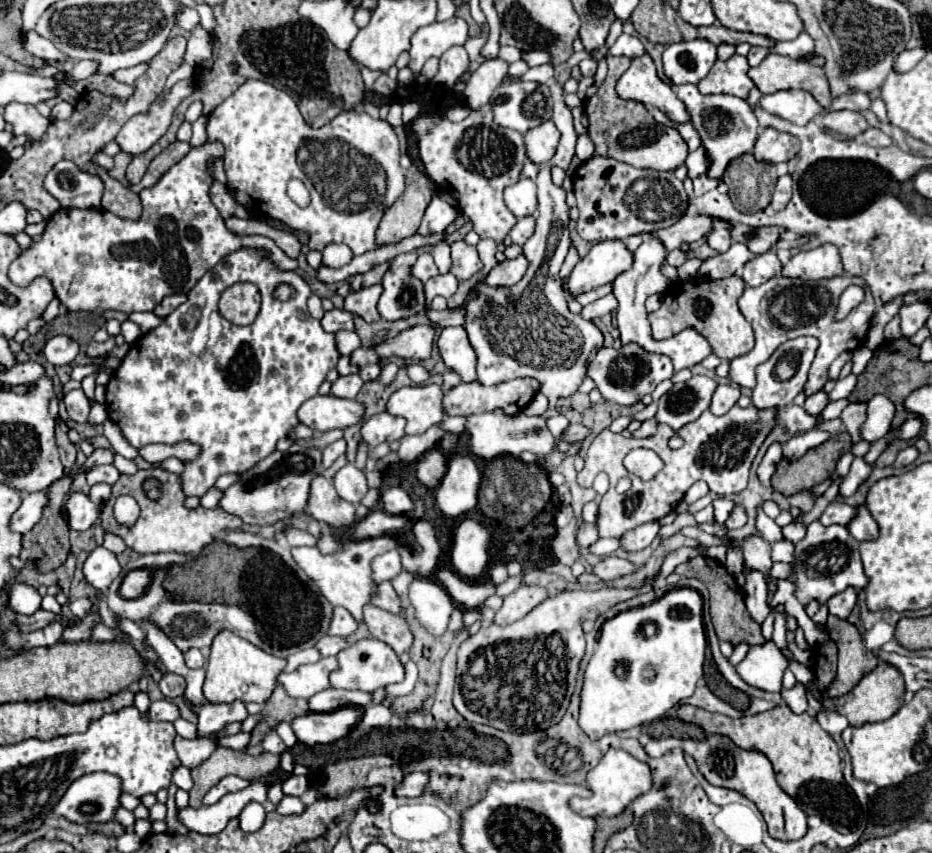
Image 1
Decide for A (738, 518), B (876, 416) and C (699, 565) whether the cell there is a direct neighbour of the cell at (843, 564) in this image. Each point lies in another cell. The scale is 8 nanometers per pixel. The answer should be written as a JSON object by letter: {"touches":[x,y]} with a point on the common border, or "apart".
{"A":"apart","B":"apart","C":"apart"}

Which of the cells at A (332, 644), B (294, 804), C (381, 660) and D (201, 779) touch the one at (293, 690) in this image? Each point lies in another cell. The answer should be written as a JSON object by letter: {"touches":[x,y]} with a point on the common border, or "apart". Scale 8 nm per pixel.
{"A":{"touches":[329,655]},"B":"apart","C":{"touches":[332,670]},"D":"apart"}

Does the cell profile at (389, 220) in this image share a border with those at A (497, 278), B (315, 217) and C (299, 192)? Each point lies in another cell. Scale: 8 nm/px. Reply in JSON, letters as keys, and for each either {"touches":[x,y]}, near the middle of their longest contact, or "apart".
{"A":"apart","B":{"touches":[386,209]},"C":"apart"}

